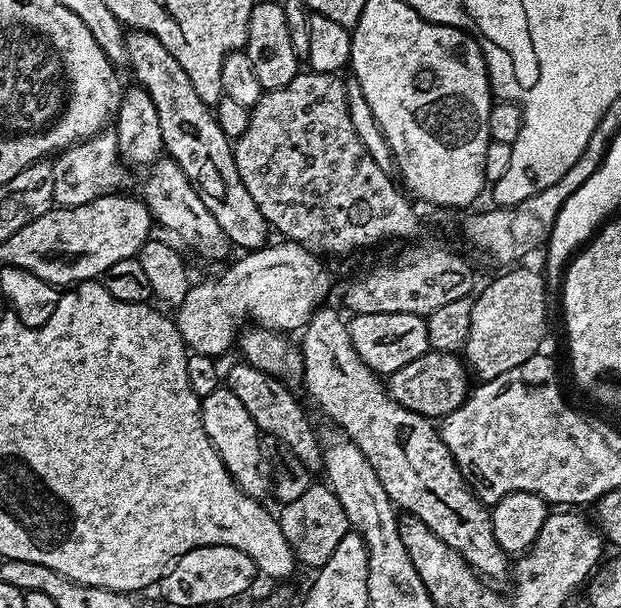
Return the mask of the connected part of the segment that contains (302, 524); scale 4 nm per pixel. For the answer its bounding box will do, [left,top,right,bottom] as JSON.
[277,482,349,570]

